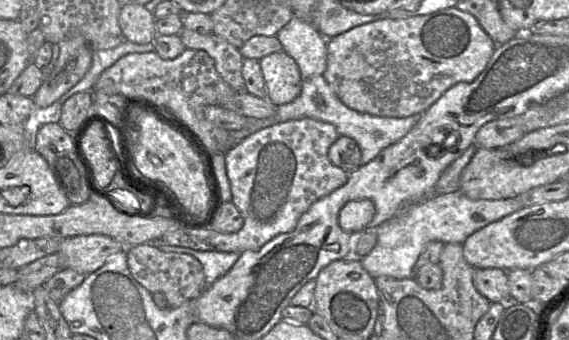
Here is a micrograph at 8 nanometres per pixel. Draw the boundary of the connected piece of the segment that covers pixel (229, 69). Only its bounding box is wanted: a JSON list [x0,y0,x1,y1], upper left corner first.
[179,28,247,92]

